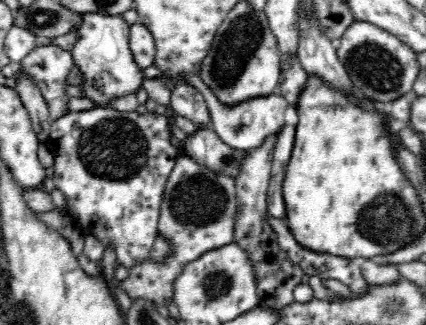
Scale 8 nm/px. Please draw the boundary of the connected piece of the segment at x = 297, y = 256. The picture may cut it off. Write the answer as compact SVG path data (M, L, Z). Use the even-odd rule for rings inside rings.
M267 215L269 224L276 232L279 246L285 251L291 261L303 269L308 276L319 276L322 280L339 280L349 286L357 295L367 295L369 284L363 277L359 262L351 258L333 256L326 252L313 252L301 246L291 234L288 223Z

